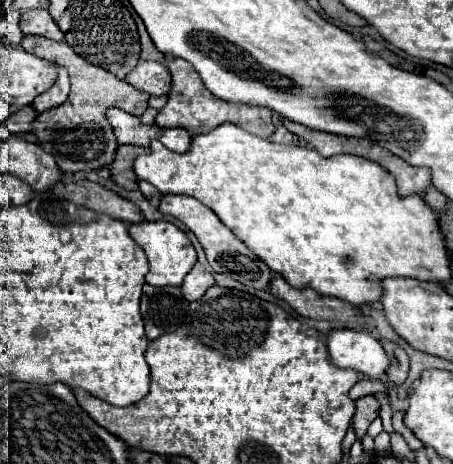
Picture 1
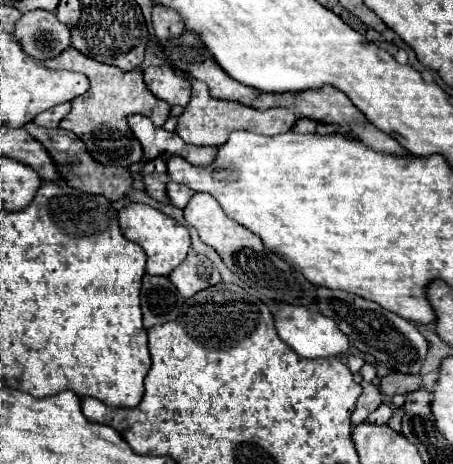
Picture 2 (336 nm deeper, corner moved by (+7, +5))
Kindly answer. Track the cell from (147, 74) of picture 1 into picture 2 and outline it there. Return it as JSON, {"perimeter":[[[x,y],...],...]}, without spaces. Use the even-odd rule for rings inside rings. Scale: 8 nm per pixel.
{"perimeter":[[[170,67],[144,69],[144,81],[156,97],[168,101],[170,105],[186,107],[190,101],[190,91],[192,91],[190,81],[182,75],[176,75]]]}

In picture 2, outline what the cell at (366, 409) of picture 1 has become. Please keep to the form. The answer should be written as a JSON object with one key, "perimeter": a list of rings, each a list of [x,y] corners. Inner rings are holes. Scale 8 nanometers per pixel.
{"perimeter":[[[390,373],[386,377],[382,377],[380,381],[380,391],[388,397],[400,393],[400,395],[408,395],[414,393],[418,389],[424,387],[422,375],[404,375],[404,373]]]}

